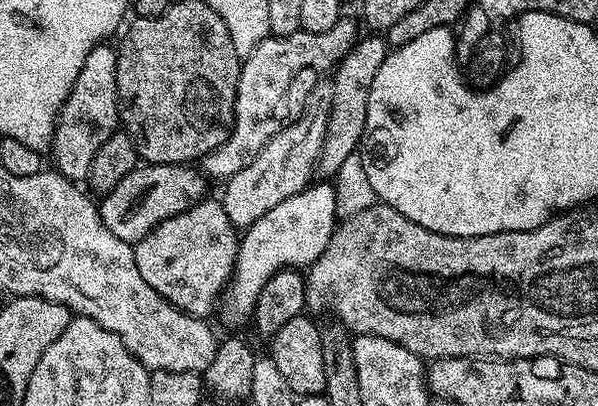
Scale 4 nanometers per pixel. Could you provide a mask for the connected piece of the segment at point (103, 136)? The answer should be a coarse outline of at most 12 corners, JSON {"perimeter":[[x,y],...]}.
{"perimeter":[[117,51],[84,60],[58,114],[50,156],[89,177],[119,127]]}

